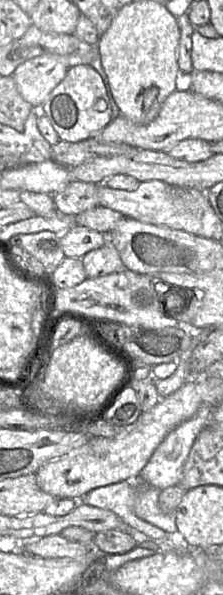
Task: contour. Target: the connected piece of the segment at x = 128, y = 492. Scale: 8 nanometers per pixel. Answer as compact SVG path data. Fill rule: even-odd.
M140 476L138 480L125 480L95 488L76 501L114 512L127 525L137 529L151 539L166 538L169 533L140 519L134 513L135 483L142 483Z

